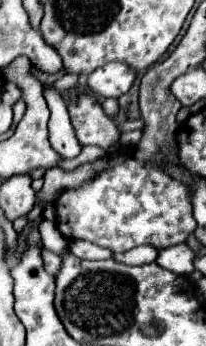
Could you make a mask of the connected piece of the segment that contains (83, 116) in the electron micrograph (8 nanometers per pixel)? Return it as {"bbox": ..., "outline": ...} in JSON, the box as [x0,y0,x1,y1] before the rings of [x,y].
{"bbox":[69,94,119,152],"outline":[[[81,94],[75,102],[71,102],[69,114],[81,146],[93,144],[93,146],[101,146],[105,152],[117,148],[119,144],[117,126],[105,116],[103,108],[95,102],[91,94]]]}

